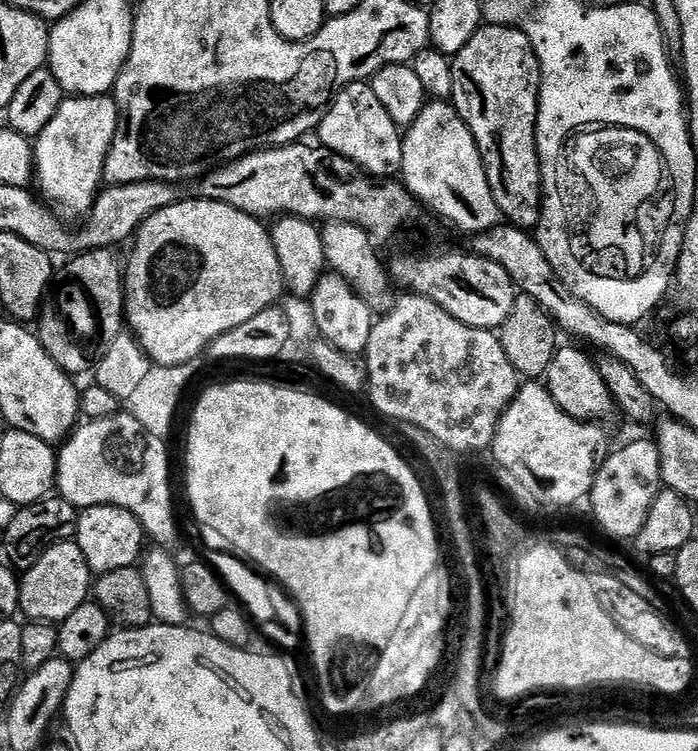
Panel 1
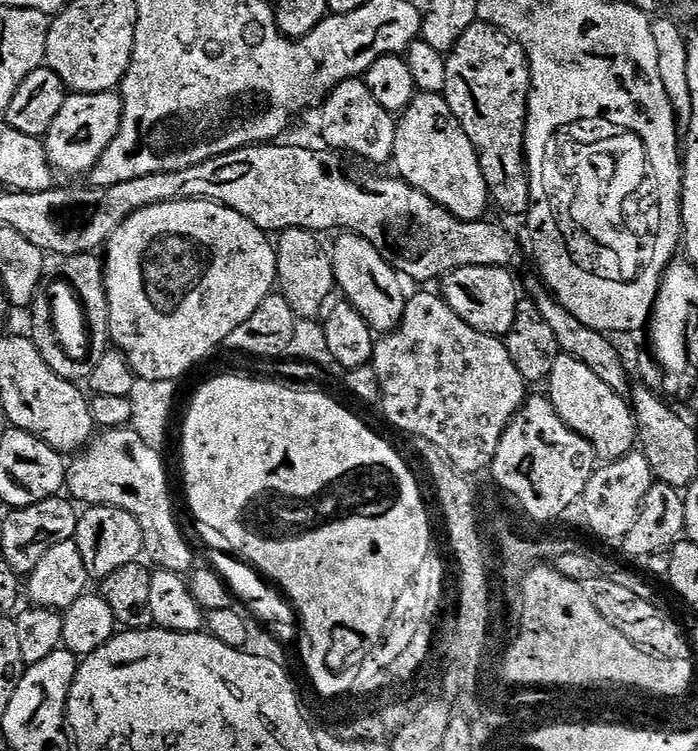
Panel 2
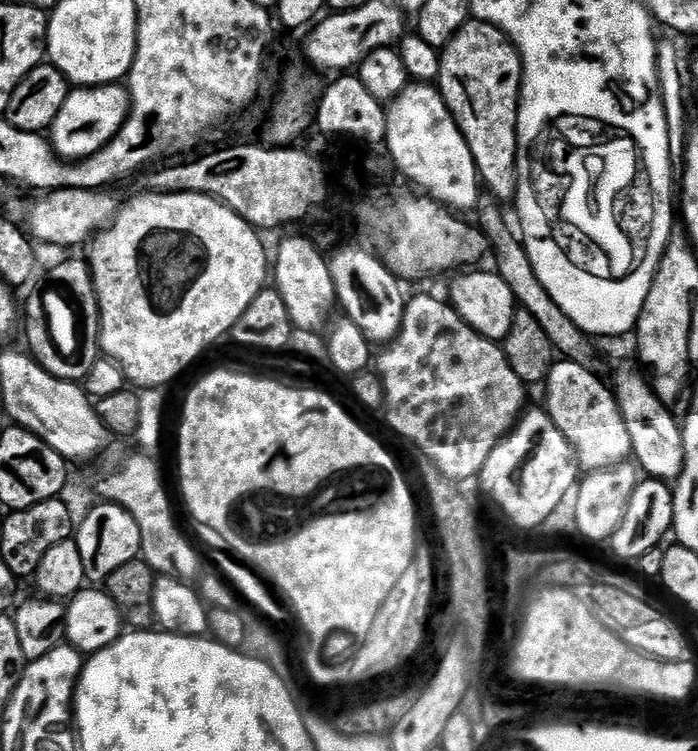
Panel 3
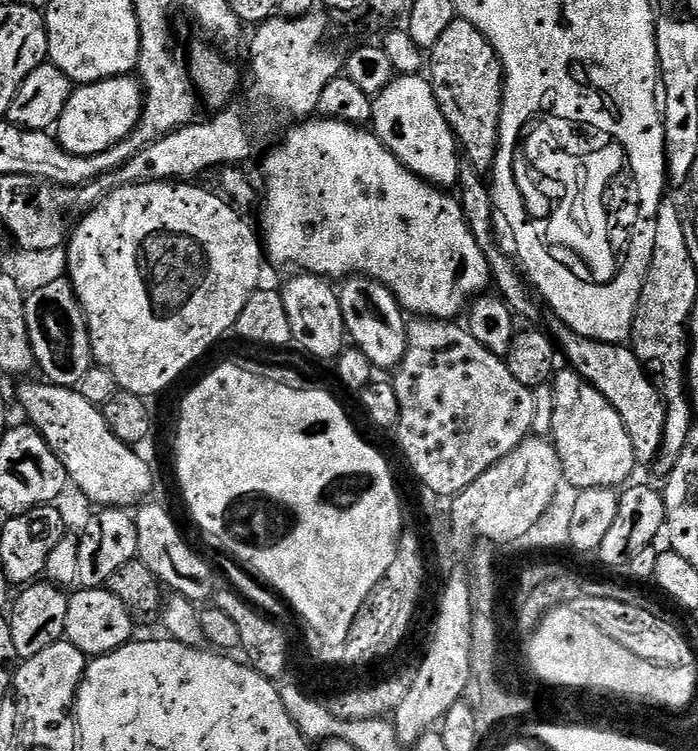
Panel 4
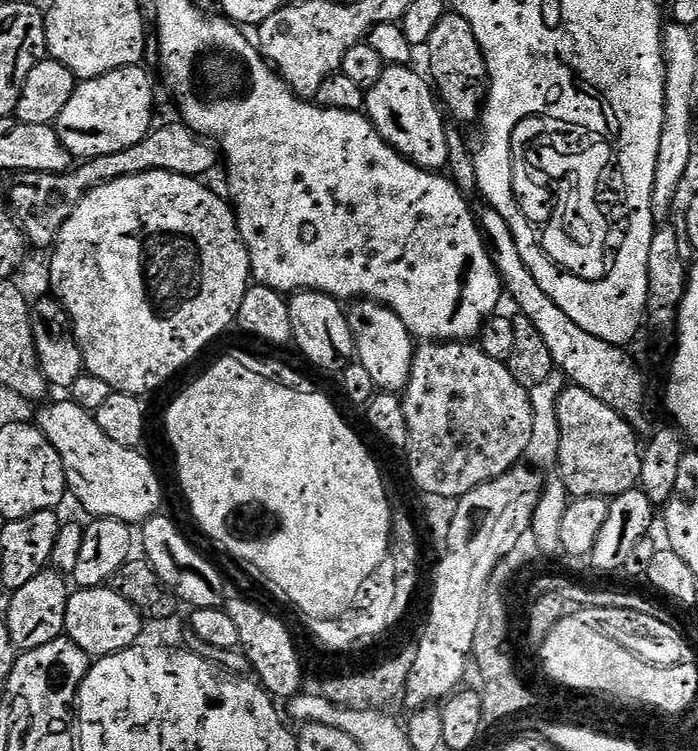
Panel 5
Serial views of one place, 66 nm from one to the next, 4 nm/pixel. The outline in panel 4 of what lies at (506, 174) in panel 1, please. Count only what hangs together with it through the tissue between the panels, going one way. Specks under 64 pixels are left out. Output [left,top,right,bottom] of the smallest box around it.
[430,18,504,174]

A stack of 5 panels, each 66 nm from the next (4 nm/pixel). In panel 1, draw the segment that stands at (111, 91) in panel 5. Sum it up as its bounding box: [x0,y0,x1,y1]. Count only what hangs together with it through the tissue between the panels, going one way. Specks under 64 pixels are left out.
[34,95,119,214]

